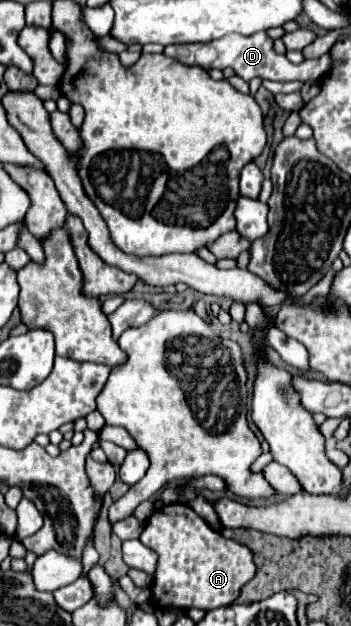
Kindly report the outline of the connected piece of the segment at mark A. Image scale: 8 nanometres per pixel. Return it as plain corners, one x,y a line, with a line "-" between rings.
186,504
160,506
146,522
140,542
158,554
150,602
162,610
214,610
230,606
238,598
240,588
256,576
252,552
244,544
224,538
220,532
212,530

